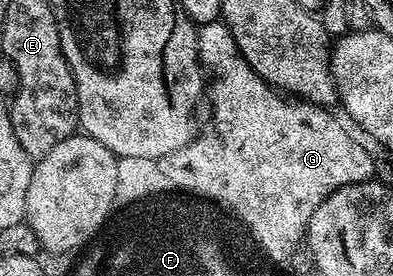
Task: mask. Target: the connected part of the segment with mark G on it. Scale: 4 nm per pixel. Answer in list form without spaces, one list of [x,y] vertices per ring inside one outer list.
[[[217,19],[211,21],[209,25],[199,26],[196,31],[196,42],[198,43],[200,63],[211,74],[210,84],[206,89],[206,97],[207,100],[212,100],[210,102],[210,108],[216,112],[216,125],[220,125],[220,137],[224,137],[224,149],[228,149],[228,169],[220,169],[219,195],[228,197],[228,201],[232,201],[232,211],[238,211],[243,213],[244,217],[247,217],[247,220],[251,222],[249,229],[256,229],[256,233],[260,233],[260,240],[264,241],[264,248],[268,249],[269,253],[272,253],[273,256],[278,255],[280,257],[291,258],[298,250],[302,235],[308,232],[308,224],[314,215],[314,211],[318,211],[318,207],[324,201],[322,195],[330,196],[334,192],[334,187],[338,187],[338,179],[342,179],[347,185],[352,185],[352,179],[366,181],[366,175],[374,175],[370,172],[370,165],[374,165],[374,163],[368,163],[366,161],[366,155],[370,151],[362,151],[362,147],[356,151],[356,147],[352,147],[352,145],[359,143],[361,138],[353,134],[348,134],[349,126],[343,120],[340,122],[332,114],[332,111],[329,111],[325,106],[311,105],[309,101],[301,101],[299,99],[287,99],[277,92],[277,90],[273,89],[272,86],[267,85],[252,70],[250,63],[246,63],[246,59],[240,54],[238,47],[234,43],[234,35],[229,31],[228,26],[224,24],[223,20]]]

